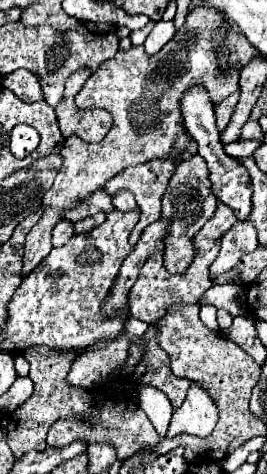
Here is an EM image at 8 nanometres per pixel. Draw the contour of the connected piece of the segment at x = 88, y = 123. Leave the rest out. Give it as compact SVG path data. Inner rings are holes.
M80 68L66 80L64 100L60 106L56 106L56 120L60 126L60 132L64 138L78 136L88 144L100 142L108 130L112 128L112 116L106 114L106 110L78 110L74 104L74 96L78 94L84 82L90 78L88 68Z

